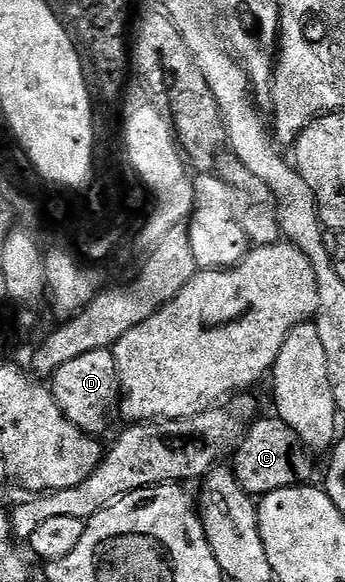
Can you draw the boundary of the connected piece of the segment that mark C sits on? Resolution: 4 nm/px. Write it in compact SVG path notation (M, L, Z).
M270 414L267 420L258 420L249 425L246 434L232 453L232 467L236 482L248 495L255 498L267 496L269 492L296 488L311 483L314 476L314 460L311 449L277 415Z

